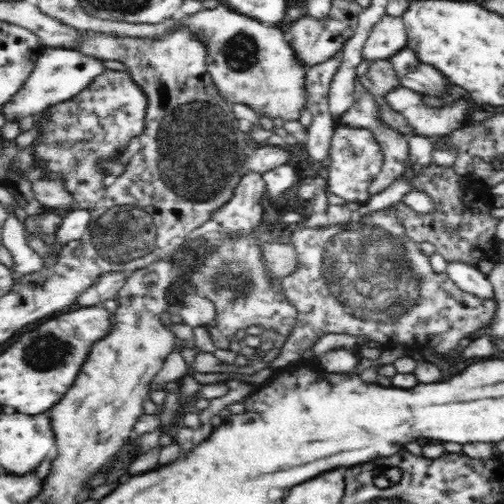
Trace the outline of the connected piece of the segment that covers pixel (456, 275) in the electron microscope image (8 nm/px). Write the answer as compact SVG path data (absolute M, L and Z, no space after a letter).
M450 260L445 272L464 292L471 292L482 299L495 299L493 286L487 274L480 272L476 265Z

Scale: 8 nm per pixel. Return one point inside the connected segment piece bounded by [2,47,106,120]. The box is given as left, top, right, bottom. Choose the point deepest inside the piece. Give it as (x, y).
(59, 73)

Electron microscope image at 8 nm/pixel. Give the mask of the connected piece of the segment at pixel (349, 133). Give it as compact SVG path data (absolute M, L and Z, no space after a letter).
M339 126L332 135L327 165L327 188L330 192L351 203L364 204L370 200L370 183L377 177L383 165L379 142L365 128Z

